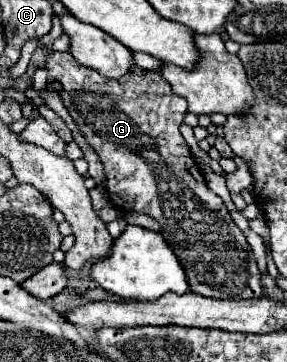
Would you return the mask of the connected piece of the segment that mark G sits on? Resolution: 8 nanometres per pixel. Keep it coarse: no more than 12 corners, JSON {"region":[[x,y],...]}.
{"region":[[52,52],[48,80],[148,214],[192,292],[260,298],[256,258],[180,134],[156,72],[108,80]]}

